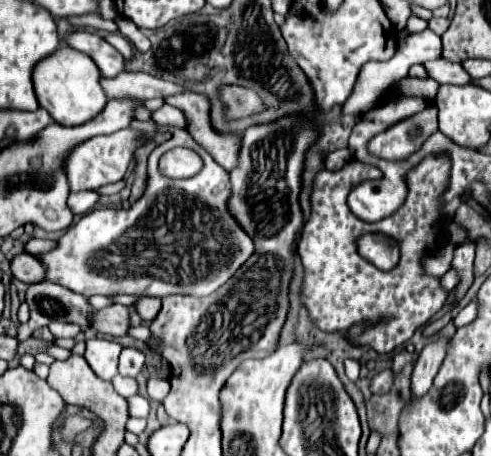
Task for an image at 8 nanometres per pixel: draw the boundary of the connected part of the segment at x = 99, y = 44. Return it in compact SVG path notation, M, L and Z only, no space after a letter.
M77 29L73 33L67 33L63 37L63 41L69 47L87 53L95 61L95 65L99 67L103 77L115 77L123 71L123 63L125 63L123 55L115 47L111 47L105 39L101 39L99 35L89 33L85 29Z

